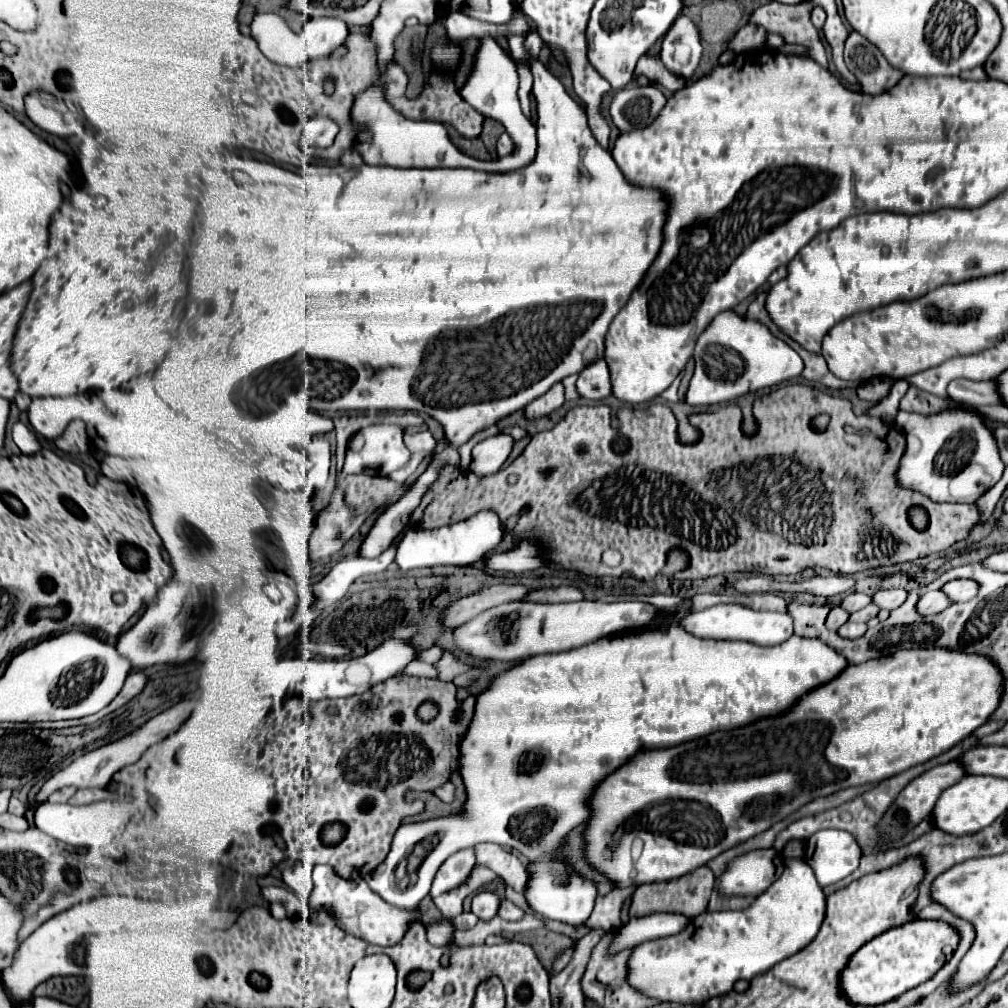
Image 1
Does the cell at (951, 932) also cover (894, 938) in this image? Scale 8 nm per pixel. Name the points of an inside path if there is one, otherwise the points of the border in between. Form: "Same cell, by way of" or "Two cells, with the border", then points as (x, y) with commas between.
Same cell, by way of (909, 929)

